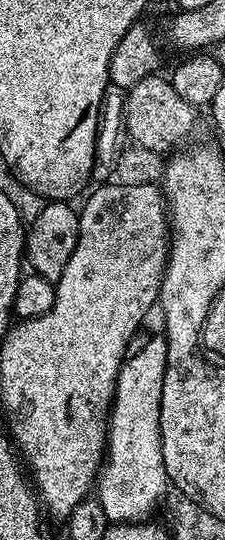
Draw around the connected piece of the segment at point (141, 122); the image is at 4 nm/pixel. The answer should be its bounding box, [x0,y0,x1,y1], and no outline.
[124,76,198,155]

